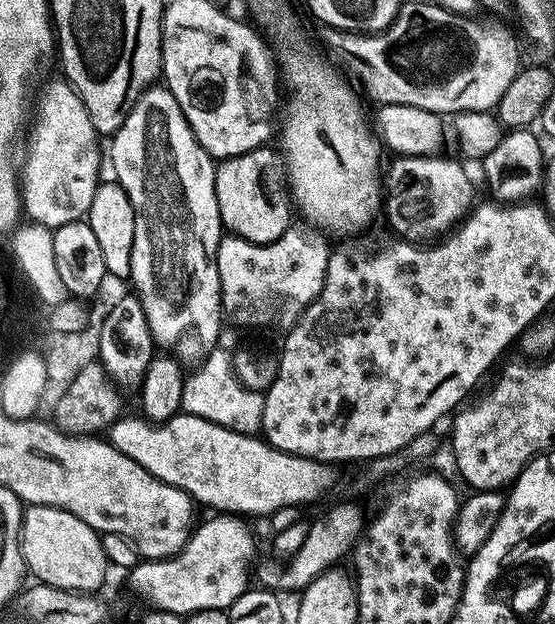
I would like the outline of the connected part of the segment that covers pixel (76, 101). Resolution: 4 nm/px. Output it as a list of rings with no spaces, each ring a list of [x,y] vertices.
[[[59,79],[54,85],[54,97],[42,97],[38,101],[38,114],[34,117],[34,134],[30,137],[30,150],[26,153],[26,162],[20,165],[20,196],[27,217],[35,225],[47,225],[51,231],[61,225],[83,220],[92,207],[92,195],[100,183],[98,172],[104,165],[104,153],[98,150],[100,135],[88,119],[88,111],[70,82]]]

